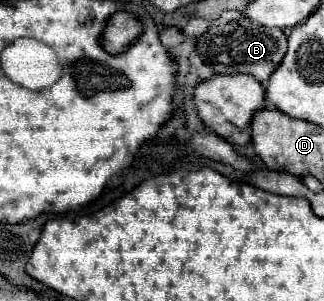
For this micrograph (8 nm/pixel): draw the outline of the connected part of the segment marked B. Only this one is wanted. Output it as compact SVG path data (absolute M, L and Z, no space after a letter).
M243 18L229 24L213 24L207 34L199 36L197 50L217 74L253 74L259 82L267 82L287 52L287 34L285 30L263 28Z

